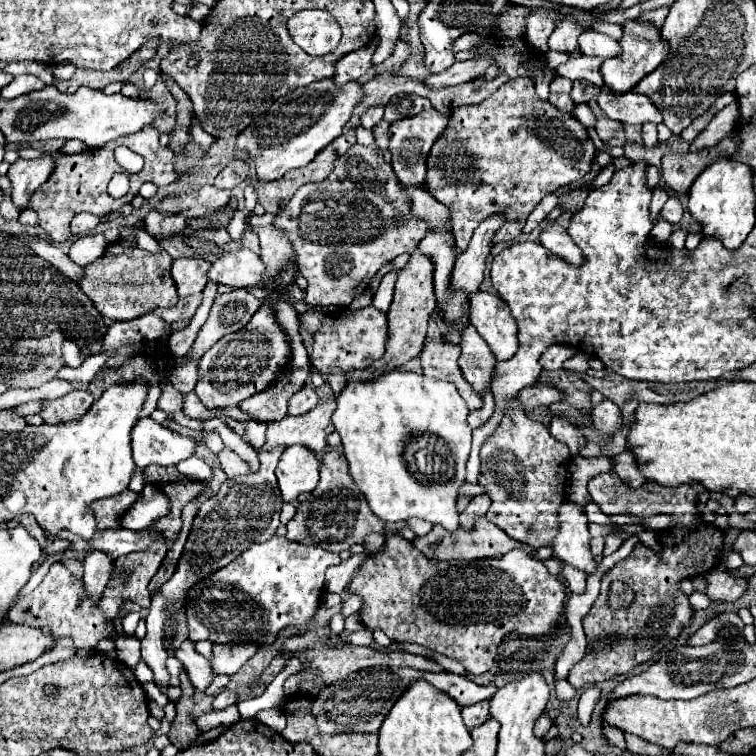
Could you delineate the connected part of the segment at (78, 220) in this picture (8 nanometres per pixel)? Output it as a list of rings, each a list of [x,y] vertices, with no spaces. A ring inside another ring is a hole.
[[[78,213],[74,219],[72,219],[72,235],[88,235],[96,225],[100,223],[98,217],[90,215],[90,213]]]

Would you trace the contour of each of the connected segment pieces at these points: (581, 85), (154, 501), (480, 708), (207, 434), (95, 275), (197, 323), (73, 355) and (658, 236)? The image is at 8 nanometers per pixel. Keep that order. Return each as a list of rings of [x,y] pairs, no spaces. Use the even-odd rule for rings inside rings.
[[[576,81],[570,97],[574,99],[576,105],[580,105],[580,103],[588,103],[588,101],[590,101],[594,95],[598,95],[598,93],[600,93],[600,89],[598,89],[596,85],[586,83],[586,81]]]
[[[144,485],[134,507],[130,507],[130,511],[126,511],[126,515],[122,515],[122,527],[140,531],[140,529],[148,527],[152,521],[164,517],[168,513],[168,509],[170,509],[170,503],[168,503],[166,495],[152,485]]]
[[[480,701],[476,705],[462,707],[462,717],[464,717],[464,725],[468,729],[474,729],[474,727],[482,725],[488,719],[488,701]]]
[[[204,431],[202,441],[214,454],[220,453],[225,447],[221,437],[213,431]]]
[[[136,249],[134,253],[104,255],[84,269],[84,279],[78,285],[94,301],[94,307],[104,317],[110,317],[114,321],[130,321],[158,307],[174,307],[178,303],[170,267],[172,257],[166,251],[154,255],[144,249]]]
[[[208,281],[208,283],[206,283],[206,287],[204,287],[204,299],[202,299],[200,307],[196,309],[194,317],[190,319],[190,325],[188,325],[186,329],[182,329],[182,331],[174,331],[174,333],[168,337],[168,349],[172,351],[172,355],[184,357],[184,355],[190,351],[190,347],[194,345],[196,333],[198,333],[198,329],[202,327],[202,321],[208,317],[208,311],[210,311],[210,307],[212,307],[214,297],[216,297],[216,287],[218,287],[218,285],[216,285],[214,281]]]
[[[69,339],[65,340],[62,353],[67,366],[76,368],[84,361],[79,354],[79,348],[76,343],[74,343],[74,341],[70,341]]]
[[[658,219],[656,227],[650,231],[650,235],[652,235],[654,243],[662,243],[662,245],[668,241],[670,233],[672,233],[672,225],[670,225],[668,221],[664,221],[664,219]]]

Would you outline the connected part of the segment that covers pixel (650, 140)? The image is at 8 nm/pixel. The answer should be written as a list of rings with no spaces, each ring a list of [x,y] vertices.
[[[646,123],[646,125],[642,125],[642,141],[644,141],[646,147],[656,147],[656,145],[658,145],[656,125],[654,125],[654,123]]]

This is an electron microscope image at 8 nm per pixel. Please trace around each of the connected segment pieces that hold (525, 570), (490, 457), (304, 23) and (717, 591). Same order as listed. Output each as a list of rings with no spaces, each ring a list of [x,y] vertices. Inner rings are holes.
[[[390,535],[386,539],[384,553],[364,559],[358,573],[350,581],[348,591],[362,597],[358,613],[366,629],[380,629],[396,643],[418,643],[430,651],[452,657],[472,675],[482,675],[492,667],[496,649],[504,635],[512,631],[526,637],[548,635],[564,613],[564,601],[568,595],[564,581],[550,575],[542,561],[530,557],[522,549],[514,549],[502,559],[432,561],[400,535]]]
[[[510,399],[502,423],[498,423],[494,435],[490,435],[480,449],[482,471],[478,483],[486,487],[486,495],[492,499],[486,519],[506,531],[512,539],[528,543],[534,549],[552,545],[552,539],[558,533],[556,519],[566,493],[570,457],[566,445],[556,441],[546,425],[530,419],[522,411],[518,399]],[[550,463],[556,463],[556,469]]]
[[[306,9],[292,15],[288,21],[292,41],[310,55],[326,55],[340,41],[336,19],[320,9]]]
[[[714,569],[714,571],[706,573],[706,579],[708,579],[706,595],[712,601],[734,603],[736,599],[740,599],[744,595],[744,579],[742,577],[732,577],[726,571]]]

